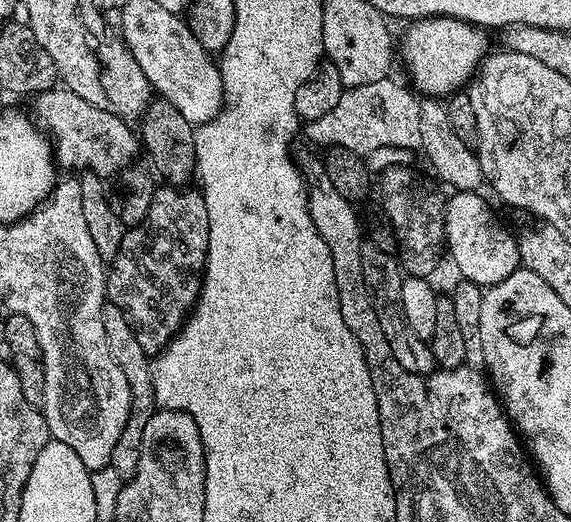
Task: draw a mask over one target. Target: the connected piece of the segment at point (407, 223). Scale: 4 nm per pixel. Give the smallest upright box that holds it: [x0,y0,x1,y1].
[377,166,445,279]

